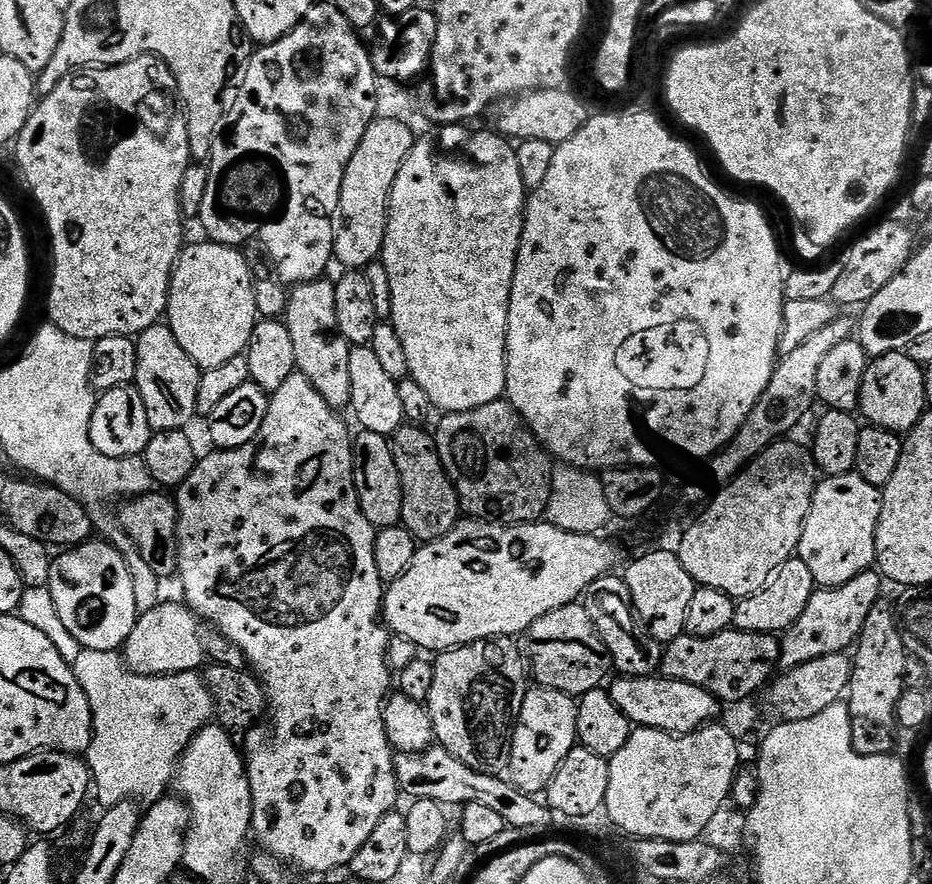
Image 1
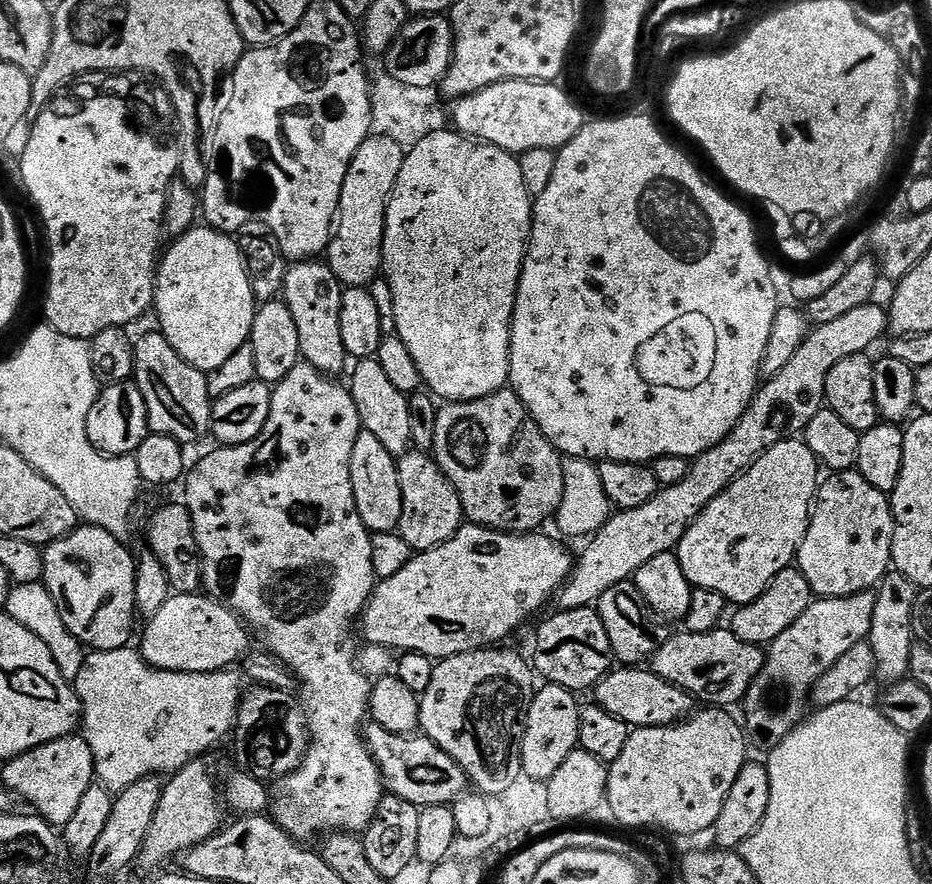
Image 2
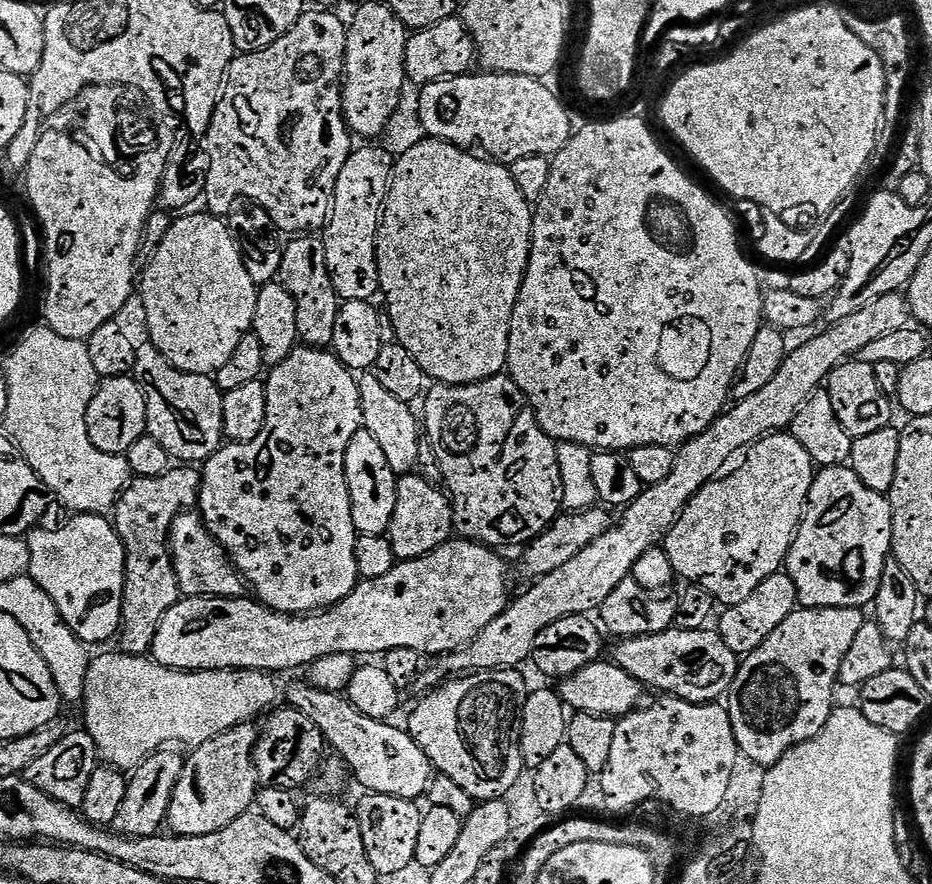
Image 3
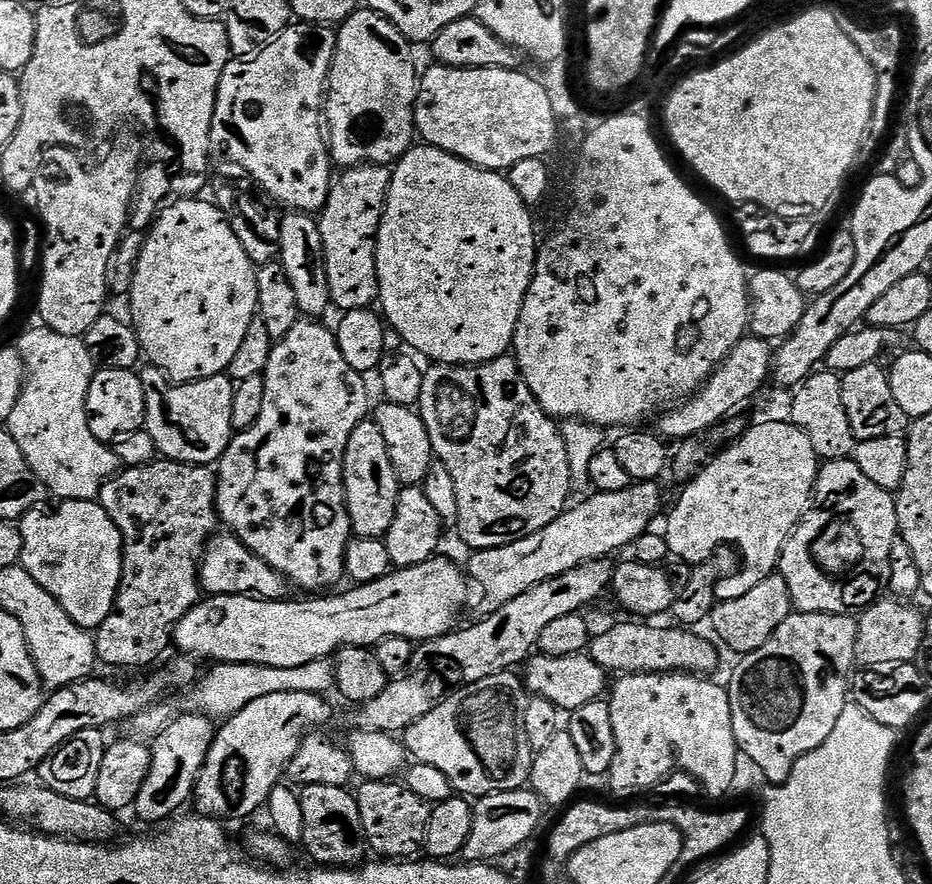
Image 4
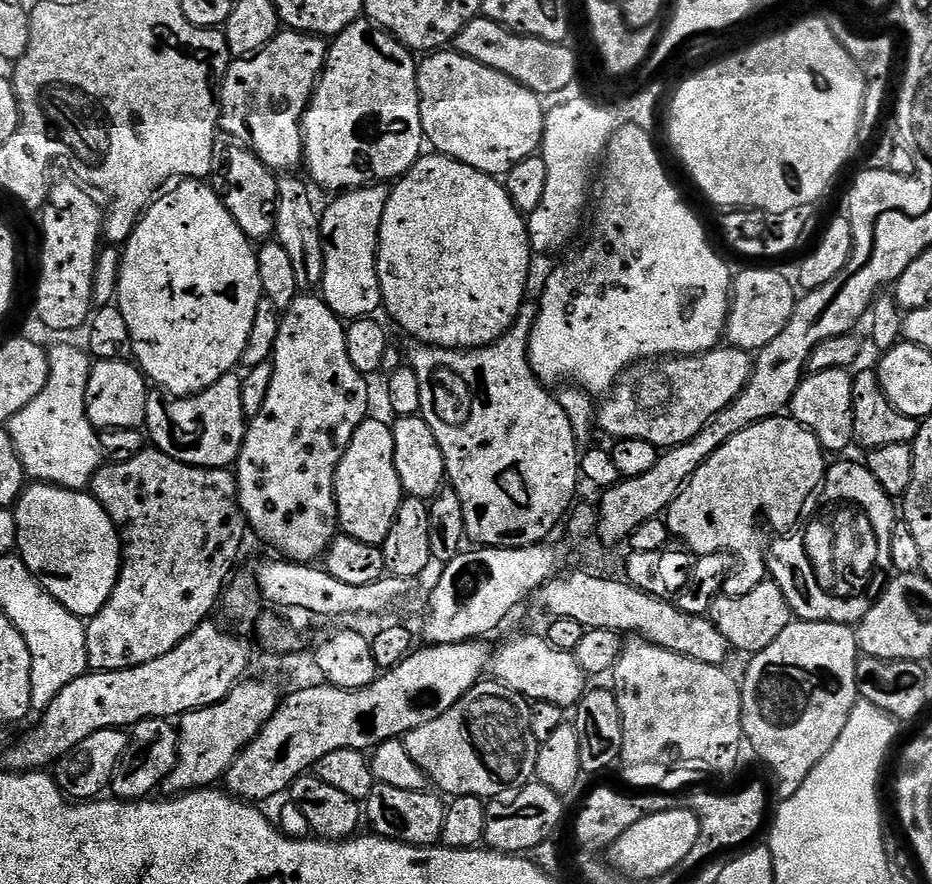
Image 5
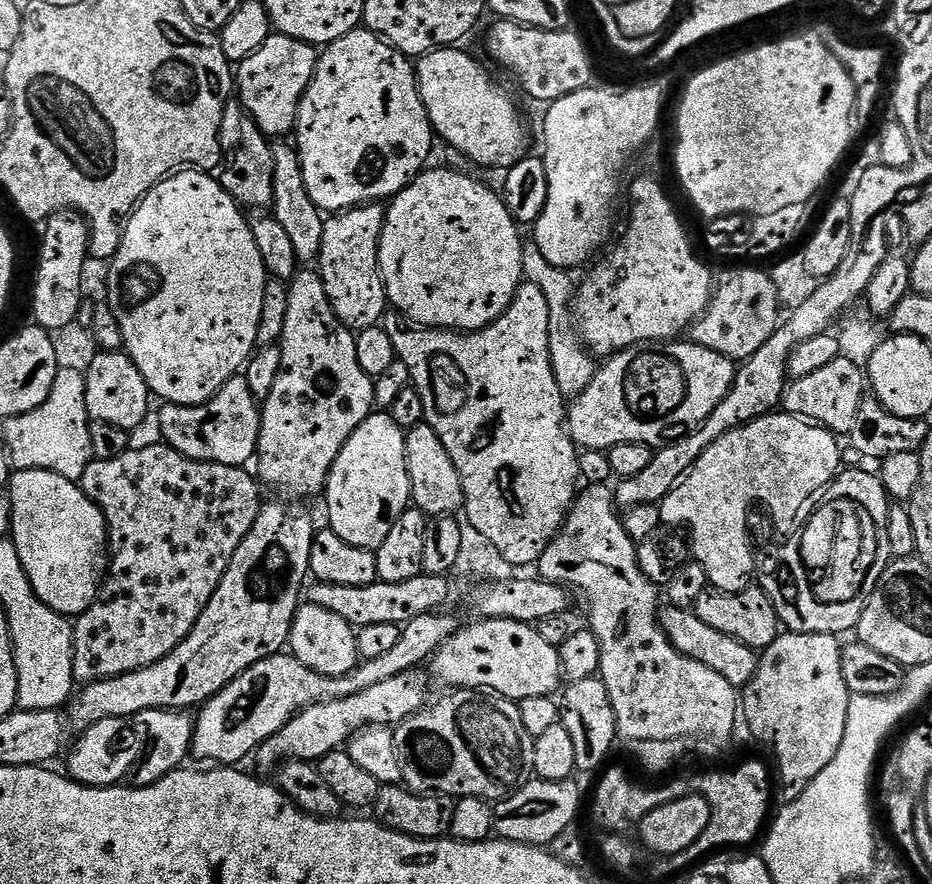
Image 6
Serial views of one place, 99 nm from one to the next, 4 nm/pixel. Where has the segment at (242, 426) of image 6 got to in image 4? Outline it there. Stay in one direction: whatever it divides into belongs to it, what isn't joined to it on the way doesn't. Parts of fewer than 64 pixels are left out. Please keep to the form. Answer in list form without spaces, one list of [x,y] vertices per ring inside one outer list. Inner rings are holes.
[[[151,366],[145,367],[145,372],[139,373],[140,381],[142,382],[142,390],[144,391],[144,397],[146,398],[146,410],[144,411],[144,423],[147,427],[150,438],[154,438],[156,443],[156,451],[161,457],[169,460],[177,460],[183,464],[206,464],[209,466],[215,465],[218,461],[224,457],[224,451],[230,446],[234,435],[234,429],[232,426],[232,415],[234,414],[234,394],[236,393],[236,384],[226,374],[218,376],[211,376],[205,380],[195,380],[189,384],[178,384],[168,379],[163,372],[158,368]]]

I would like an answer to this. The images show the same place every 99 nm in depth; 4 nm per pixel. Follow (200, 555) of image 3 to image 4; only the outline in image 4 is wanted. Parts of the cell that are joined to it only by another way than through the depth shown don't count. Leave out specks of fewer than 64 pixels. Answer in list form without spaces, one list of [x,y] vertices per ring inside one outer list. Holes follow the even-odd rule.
[[[217,534],[209,540],[200,565],[200,586],[208,596],[255,596],[258,600],[286,600],[290,596],[287,579],[231,534]]]

